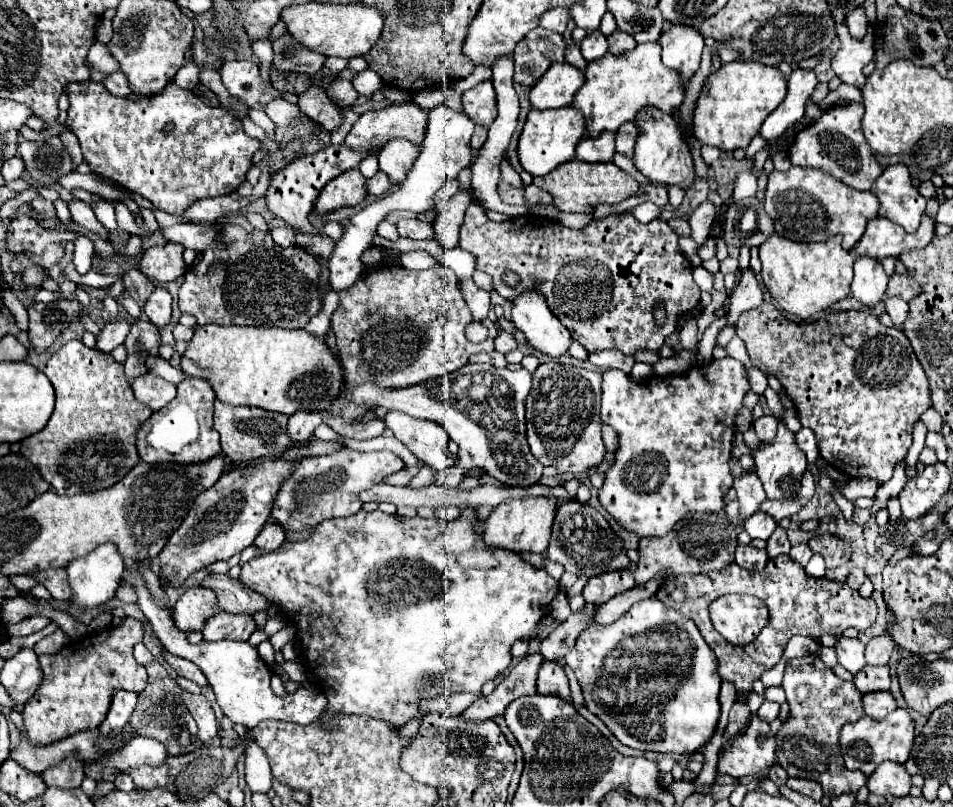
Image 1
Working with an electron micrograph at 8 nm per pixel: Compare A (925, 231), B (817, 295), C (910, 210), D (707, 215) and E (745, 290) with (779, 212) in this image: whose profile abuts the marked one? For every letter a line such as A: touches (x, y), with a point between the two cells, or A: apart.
A: touches (863, 232)
B: touches (794, 240)
C: touches (878, 201)
D: apart
E: apart

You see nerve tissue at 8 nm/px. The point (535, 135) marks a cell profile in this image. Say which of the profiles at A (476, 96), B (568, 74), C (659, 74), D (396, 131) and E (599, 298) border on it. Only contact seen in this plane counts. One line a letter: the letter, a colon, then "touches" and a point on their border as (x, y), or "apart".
A: apart
B: touches (551, 108)
C: touches (582, 117)
D: apart
E: apart

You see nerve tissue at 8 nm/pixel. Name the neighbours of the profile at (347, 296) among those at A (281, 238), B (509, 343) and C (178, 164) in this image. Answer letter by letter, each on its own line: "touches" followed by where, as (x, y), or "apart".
A: apart
B: touches (494, 340)
C: apart

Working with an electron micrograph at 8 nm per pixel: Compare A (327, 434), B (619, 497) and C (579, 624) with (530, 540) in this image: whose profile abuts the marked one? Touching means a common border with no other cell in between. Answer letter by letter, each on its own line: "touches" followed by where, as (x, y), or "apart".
A: apart
B: apart
C: apart

